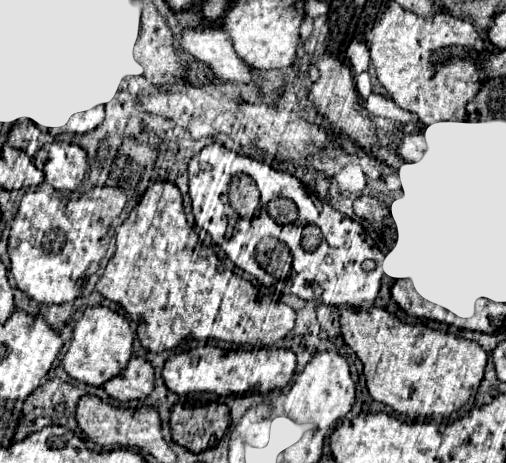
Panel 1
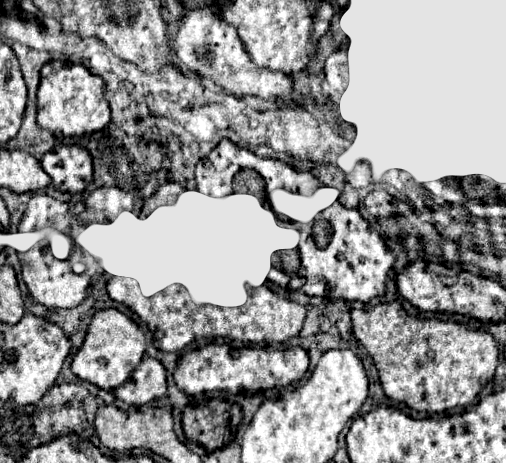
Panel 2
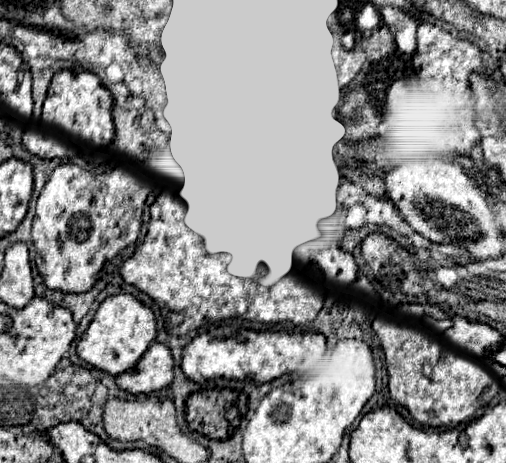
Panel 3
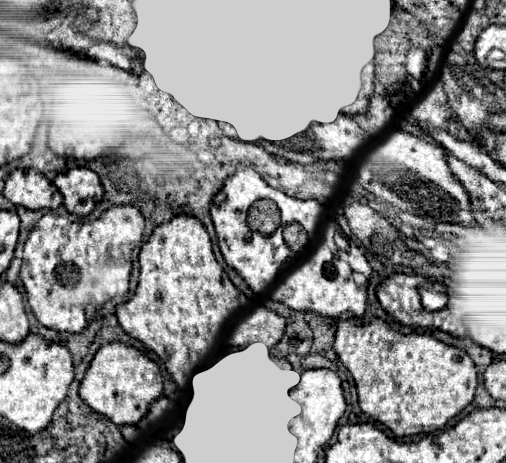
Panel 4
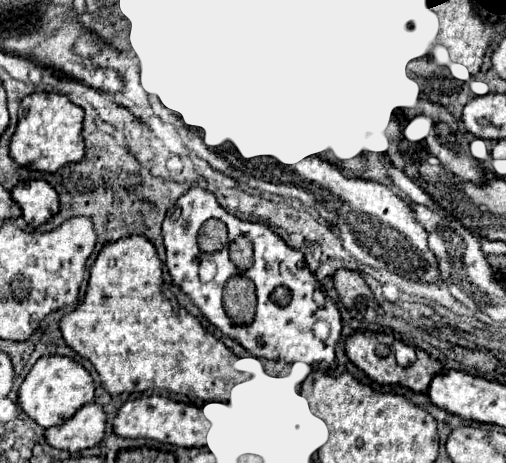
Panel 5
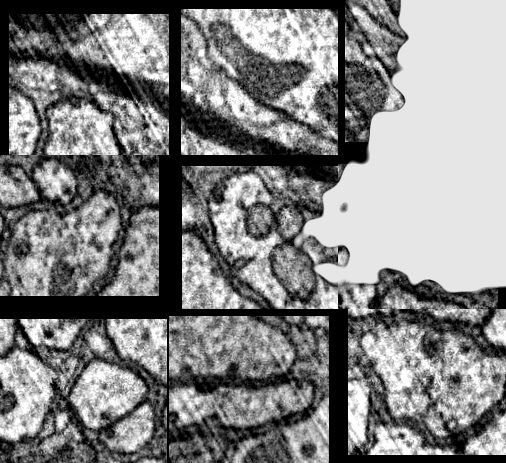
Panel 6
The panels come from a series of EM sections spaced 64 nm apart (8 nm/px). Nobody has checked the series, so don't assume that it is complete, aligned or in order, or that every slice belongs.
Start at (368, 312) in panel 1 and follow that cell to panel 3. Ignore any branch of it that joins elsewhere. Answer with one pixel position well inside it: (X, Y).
(443, 371)

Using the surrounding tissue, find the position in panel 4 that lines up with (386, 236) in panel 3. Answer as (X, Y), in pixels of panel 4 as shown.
(369, 210)

